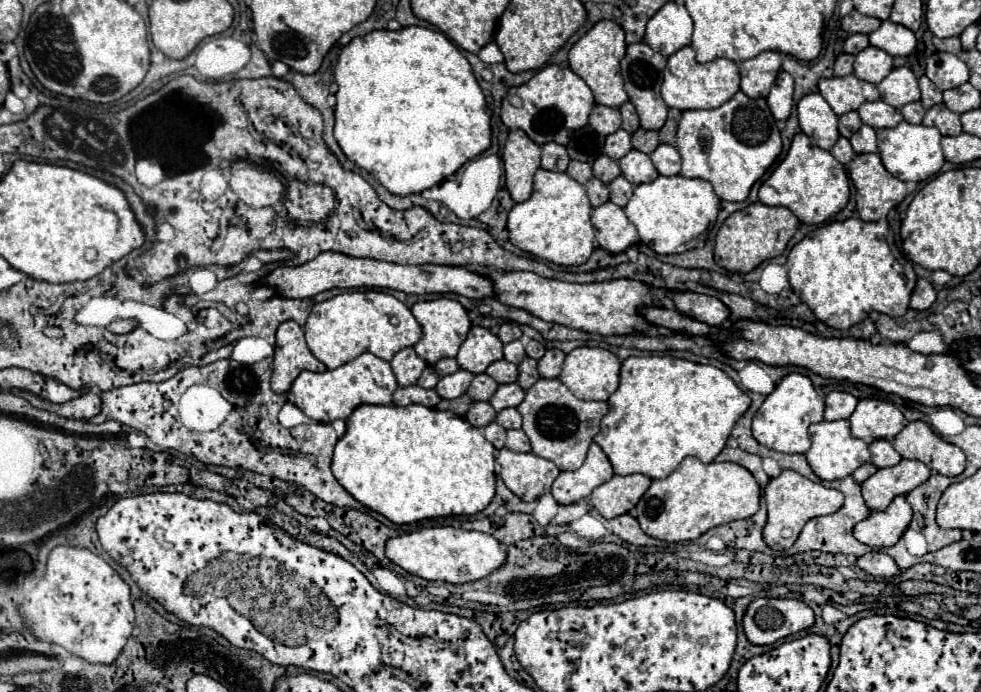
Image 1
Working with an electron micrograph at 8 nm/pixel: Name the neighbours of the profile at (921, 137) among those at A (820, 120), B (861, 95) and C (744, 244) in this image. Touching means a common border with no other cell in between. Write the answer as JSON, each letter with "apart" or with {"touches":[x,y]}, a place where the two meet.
{"A":"apart","B":"apart","C":"apart"}

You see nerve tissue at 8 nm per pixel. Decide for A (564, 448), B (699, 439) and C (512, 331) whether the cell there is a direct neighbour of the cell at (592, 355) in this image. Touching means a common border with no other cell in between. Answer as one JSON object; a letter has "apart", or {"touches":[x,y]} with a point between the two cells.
{"A":{"touches":[575,395]},"B":{"touches":[618,382]},"C":"apart"}

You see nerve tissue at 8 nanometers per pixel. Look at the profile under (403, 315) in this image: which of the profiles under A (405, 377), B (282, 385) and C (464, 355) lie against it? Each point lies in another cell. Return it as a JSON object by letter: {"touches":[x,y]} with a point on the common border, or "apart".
{"A":{"touches":[400,349]},"B":{"touches":[311,351]},"C":"apart"}

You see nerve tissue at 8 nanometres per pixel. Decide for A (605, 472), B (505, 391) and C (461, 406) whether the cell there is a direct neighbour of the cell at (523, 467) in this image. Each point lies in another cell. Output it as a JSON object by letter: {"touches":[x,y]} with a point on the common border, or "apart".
{"A":{"touches":[554,480]},"B":"apart","C":"apart"}

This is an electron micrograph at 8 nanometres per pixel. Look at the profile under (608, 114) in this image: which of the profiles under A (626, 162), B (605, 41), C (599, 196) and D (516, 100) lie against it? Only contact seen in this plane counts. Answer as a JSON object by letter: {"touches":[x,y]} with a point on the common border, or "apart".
{"A":"apart","B":{"touches":[607,105]},"C":"apart","D":{"touches":[589,114]}}

